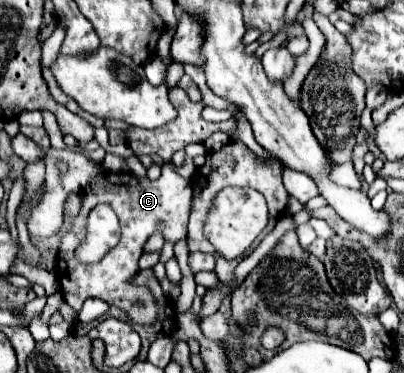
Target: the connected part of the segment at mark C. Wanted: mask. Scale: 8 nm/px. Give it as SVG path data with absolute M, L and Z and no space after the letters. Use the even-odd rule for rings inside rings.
M168 161L162 165L162 175L158 181L150 179L136 179L132 173L108 173L102 171L94 181L86 185L84 193L84 205L80 215L76 217L70 233L62 239L60 253L58 253L58 263L56 263L56 275L62 285L62 295L64 301L74 309L80 311L82 303L88 297L98 297L106 301L108 305L115 305L124 310L128 319L138 323L138 325L154 325L158 319L158 305L154 295L145 287L133 286L129 282L138 275L138 259L144 251L144 245L148 237L156 231L156 225L162 223L162 233L166 241L176 243L178 239L186 237L186 227L188 227L188 215L190 215L190 203L192 203L192 189L190 183L174 171L174 165ZM98 203L108 203L114 213L120 219L122 227L122 239L120 243L110 249L100 263L94 265L82 265L74 259L76 245L84 239L84 227L86 227L86 217L92 207Z

